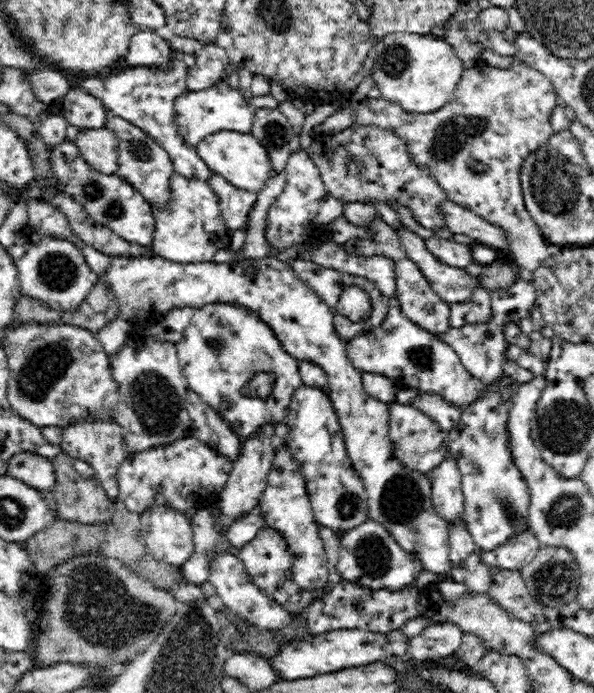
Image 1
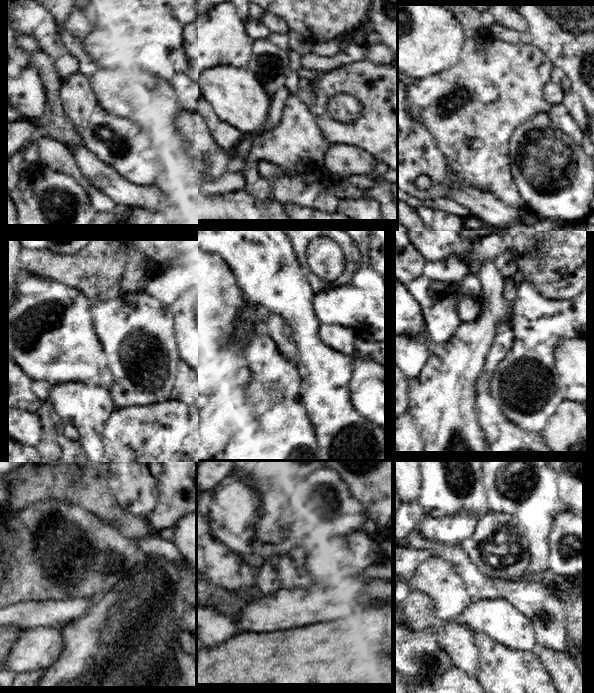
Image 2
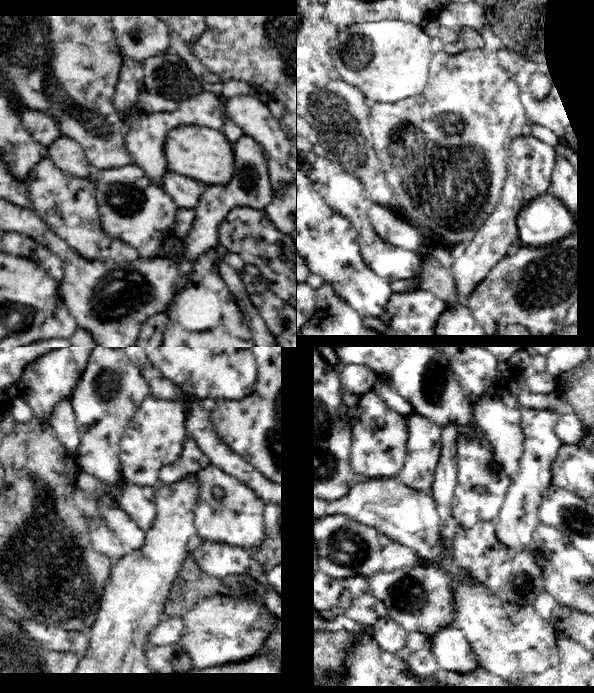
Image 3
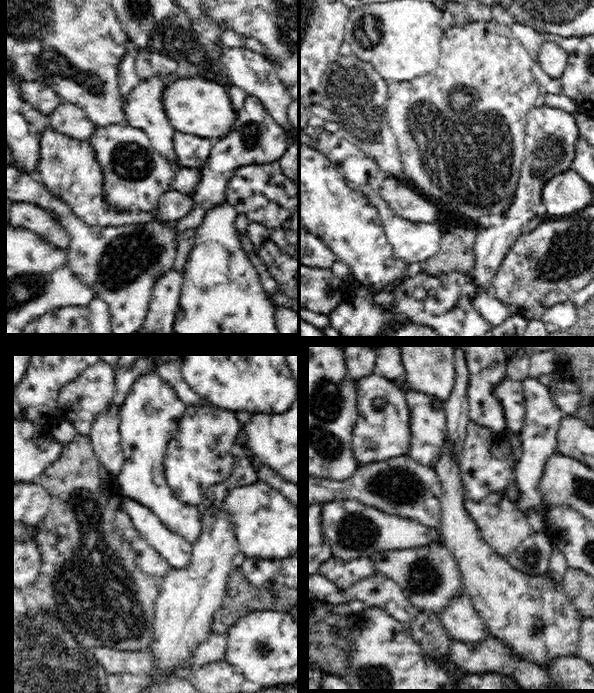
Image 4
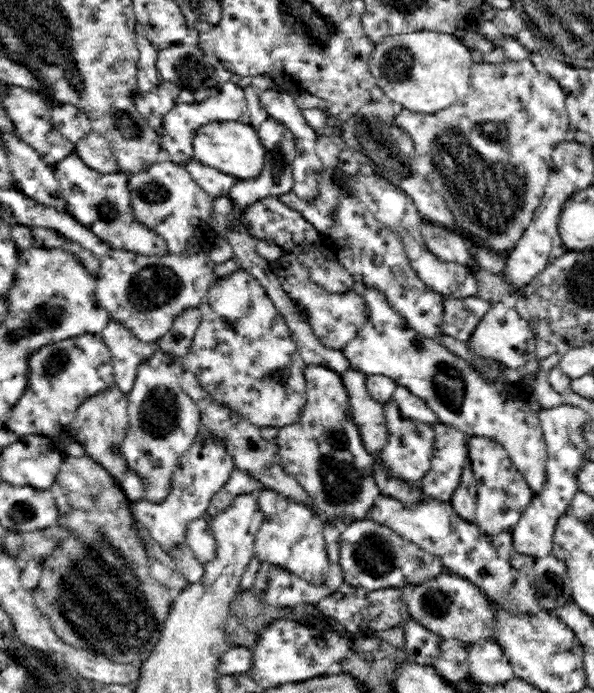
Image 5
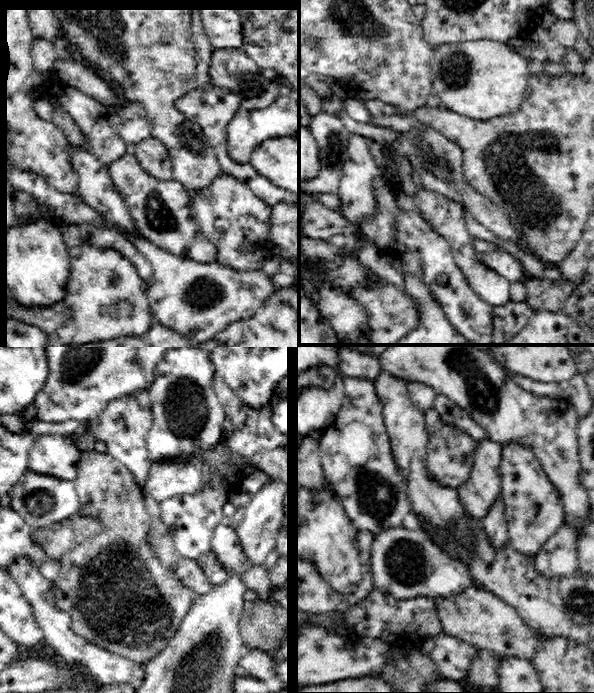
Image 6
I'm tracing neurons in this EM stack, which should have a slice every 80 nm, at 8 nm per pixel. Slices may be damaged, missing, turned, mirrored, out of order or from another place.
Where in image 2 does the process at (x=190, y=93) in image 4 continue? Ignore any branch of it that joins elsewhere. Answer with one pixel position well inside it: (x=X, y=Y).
(x=237, y=95)

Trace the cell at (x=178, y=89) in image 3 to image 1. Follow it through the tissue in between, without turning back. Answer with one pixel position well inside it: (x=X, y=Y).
(x=147, y=48)

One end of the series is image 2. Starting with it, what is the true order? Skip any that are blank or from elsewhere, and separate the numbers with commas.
2, 1, 6, 5, 3, 4

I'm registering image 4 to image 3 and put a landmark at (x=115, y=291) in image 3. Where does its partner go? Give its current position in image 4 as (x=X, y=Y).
(x=123, y=254)

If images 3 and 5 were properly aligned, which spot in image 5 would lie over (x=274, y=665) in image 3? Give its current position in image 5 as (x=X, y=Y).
(x=339, y=689)

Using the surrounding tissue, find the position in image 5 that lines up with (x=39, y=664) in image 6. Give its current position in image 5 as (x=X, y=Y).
(x=24, y=673)

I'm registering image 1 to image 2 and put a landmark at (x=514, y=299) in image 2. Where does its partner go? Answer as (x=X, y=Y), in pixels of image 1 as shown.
(x=543, y=341)

